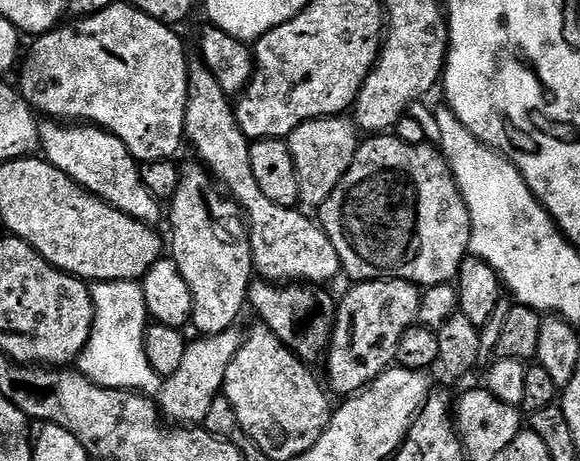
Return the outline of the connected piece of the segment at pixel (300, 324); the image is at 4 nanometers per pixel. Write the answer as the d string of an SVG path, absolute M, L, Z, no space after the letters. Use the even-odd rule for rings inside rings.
M254 279L250 283L248 305L258 312L257 320L271 329L288 351L304 362L321 362L330 345L336 308L336 297L326 289L329 288L318 283L271 283Z

